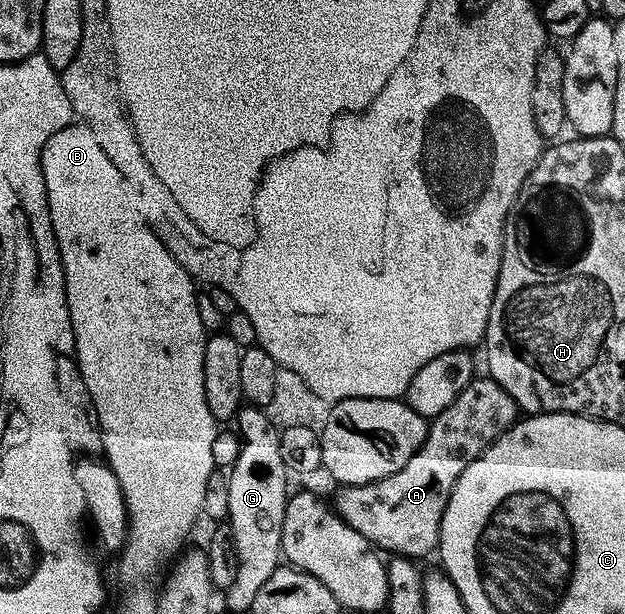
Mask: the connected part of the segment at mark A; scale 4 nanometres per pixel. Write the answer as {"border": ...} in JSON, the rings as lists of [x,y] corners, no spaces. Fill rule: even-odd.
{"border":[[[476,377],[449,409],[430,420],[425,445],[419,450],[417,457],[413,457],[413,461],[409,461],[409,465],[401,469],[401,473],[385,477],[385,481],[373,481],[373,485],[342,488],[338,492],[340,495],[333,499],[335,511],[350,527],[357,529],[361,537],[365,537],[388,556],[412,561],[420,561],[426,555],[434,556],[439,550],[445,509],[449,509],[449,501],[453,497],[457,481],[461,481],[465,469],[469,469],[473,461],[480,459],[520,419],[519,406],[515,404],[513,397],[509,397],[509,393],[505,393],[505,389],[501,389],[501,385],[497,385],[490,377]]]}

